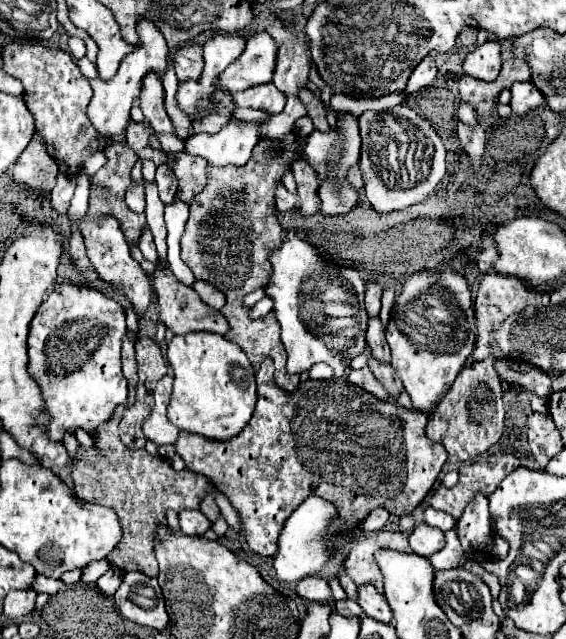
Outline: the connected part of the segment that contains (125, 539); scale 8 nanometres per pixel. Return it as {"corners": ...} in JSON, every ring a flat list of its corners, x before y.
{"corners":[[118,406,114,418,94,432,96,446,104,450,102,458,98,458,98,452,90,452,84,448,80,450,80,458,74,460,72,468,74,490,82,502,110,506,118,514,124,534,106,560,126,572,140,570,144,574,158,576,158,560,154,554,156,528,166,524,168,510,198,510,202,494,206,494,212,484,206,476,194,474,192,470,184,468,182,472,176,472,174,468,168,468,168,462,164,458,154,458,148,452,132,452,130,448,126,448,118,436,118,422,124,410,126,406]]}

